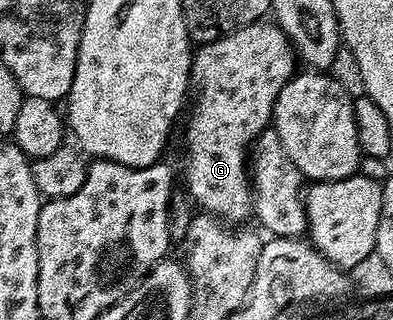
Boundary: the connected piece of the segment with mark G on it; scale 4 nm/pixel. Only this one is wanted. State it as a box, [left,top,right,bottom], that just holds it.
[187,20,297,224]

